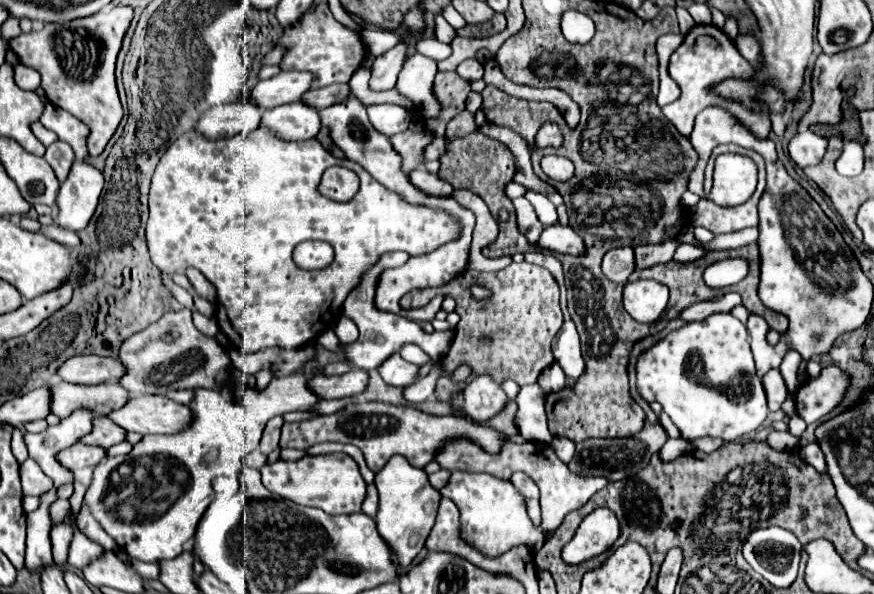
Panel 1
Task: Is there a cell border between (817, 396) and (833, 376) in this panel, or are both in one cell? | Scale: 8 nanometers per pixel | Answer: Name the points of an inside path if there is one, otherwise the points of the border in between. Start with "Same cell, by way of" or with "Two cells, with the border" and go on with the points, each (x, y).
Same cell, by way of (823, 386)

